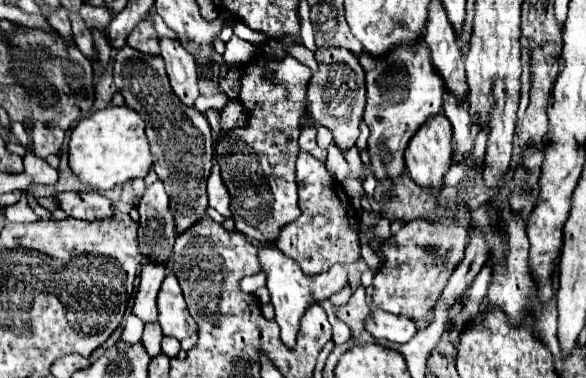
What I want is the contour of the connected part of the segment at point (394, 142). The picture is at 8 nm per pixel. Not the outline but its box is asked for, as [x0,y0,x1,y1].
[360,43,444,181]

